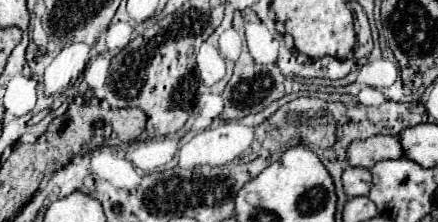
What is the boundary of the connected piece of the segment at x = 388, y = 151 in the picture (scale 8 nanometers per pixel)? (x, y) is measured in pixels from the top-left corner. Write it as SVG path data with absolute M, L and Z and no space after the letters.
M374 135L368 139L352 141L346 151L346 159L352 167L372 167L376 161L400 159L402 147L392 135Z

